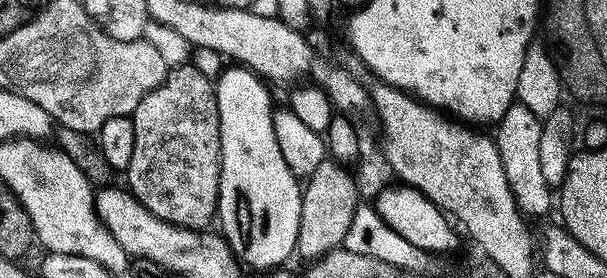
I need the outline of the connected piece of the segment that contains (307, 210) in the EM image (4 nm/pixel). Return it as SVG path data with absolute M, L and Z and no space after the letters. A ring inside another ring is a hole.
M325 158L307 178L301 192L297 256L308 259L307 261L315 261L334 248L339 248L359 204L360 198L353 172L332 158Z

